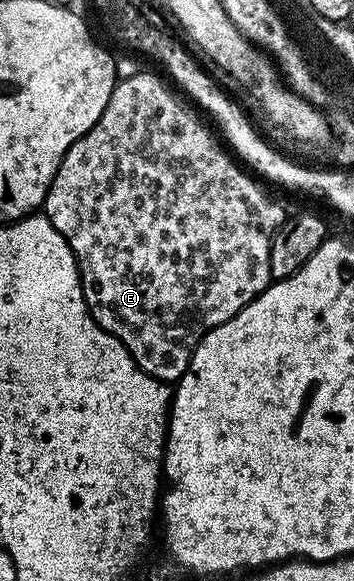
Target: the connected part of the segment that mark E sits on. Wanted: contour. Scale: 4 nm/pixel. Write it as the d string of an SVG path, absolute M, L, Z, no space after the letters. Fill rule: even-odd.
M141 69L135 76L118 80L114 85L116 87L112 89L111 95L106 96L107 104L93 129L86 131L65 153L42 210L53 229L57 229L61 237L65 237L65 241L71 246L71 252L75 254L87 308L101 325L101 329L120 339L135 364L145 373L164 381L177 381L185 373L191 354L195 352L195 347L205 332L241 313L245 305L249 305L264 289L271 286L273 280L269 269L269 245L275 236L275 230L283 223L285 212L269 192L263 191L264 184L236 162L232 152L225 149L217 138L216 132L210 126L207 128L194 115L196 112L153 72Z

